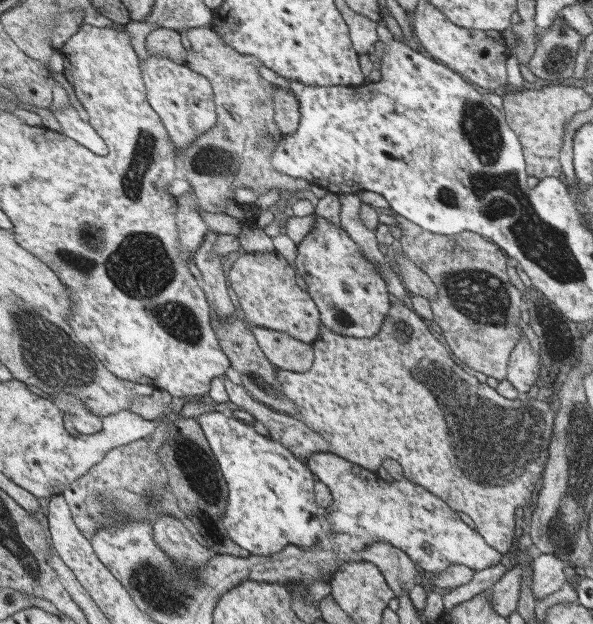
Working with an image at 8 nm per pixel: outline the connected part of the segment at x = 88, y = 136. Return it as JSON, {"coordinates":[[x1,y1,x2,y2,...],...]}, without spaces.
{"coordinates":[[71,106,64,108,62,112,54,110,52,114,56,115,62,125,63,130,60,132,81,143,94,154,104,156,108,152,103,138]]}

